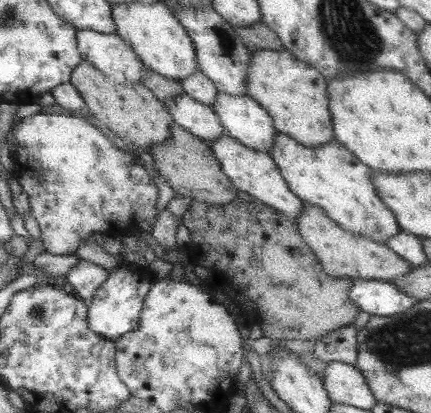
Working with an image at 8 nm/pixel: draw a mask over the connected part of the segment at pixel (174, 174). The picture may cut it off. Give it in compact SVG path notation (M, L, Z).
M177 122L172 123L172 134L164 142L152 145L149 153L154 159L154 167L166 183L180 195L207 202L209 204L228 204L237 199L239 190L223 167L211 144L187 131Z

